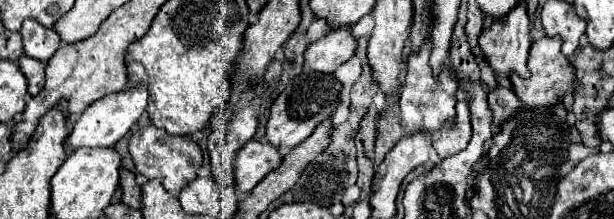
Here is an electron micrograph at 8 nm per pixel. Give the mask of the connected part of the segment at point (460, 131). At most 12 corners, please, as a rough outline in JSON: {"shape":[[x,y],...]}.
{"shape":[[457,102],[457,120],[433,146],[439,158],[465,150],[471,136],[469,106]]}

